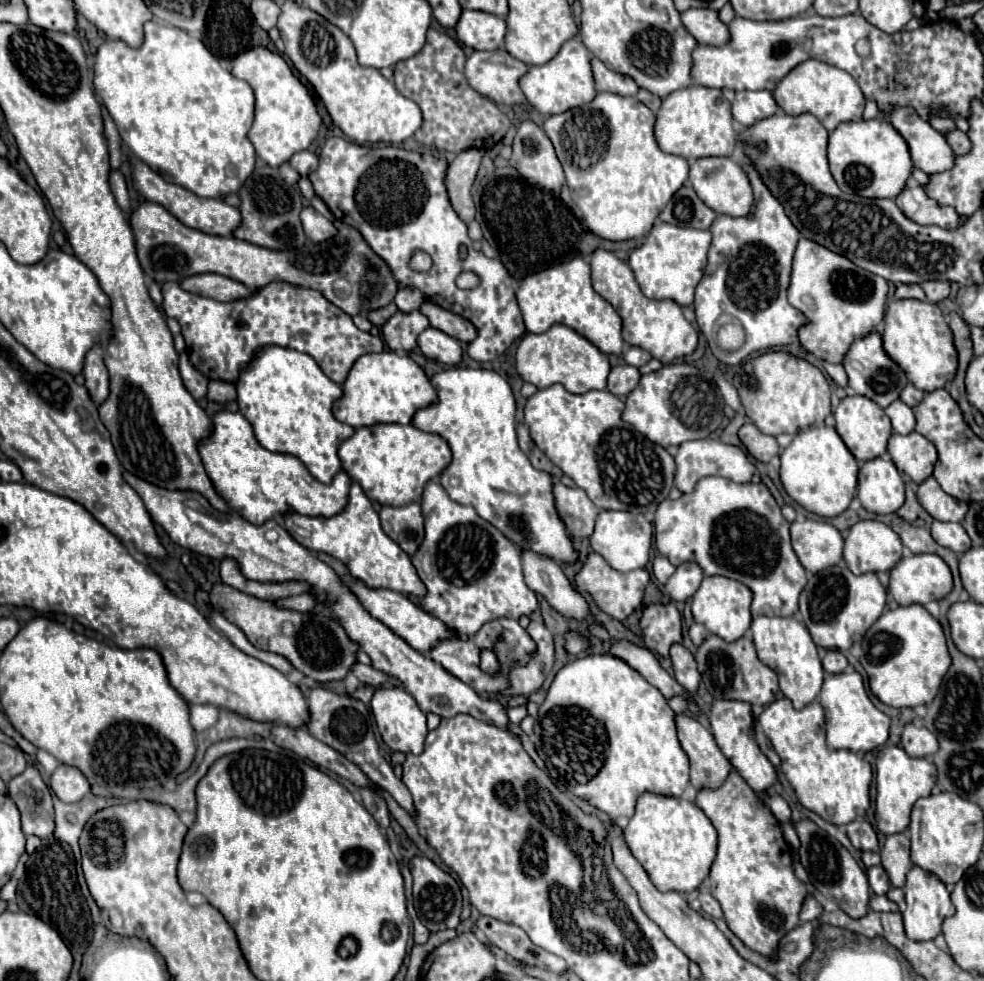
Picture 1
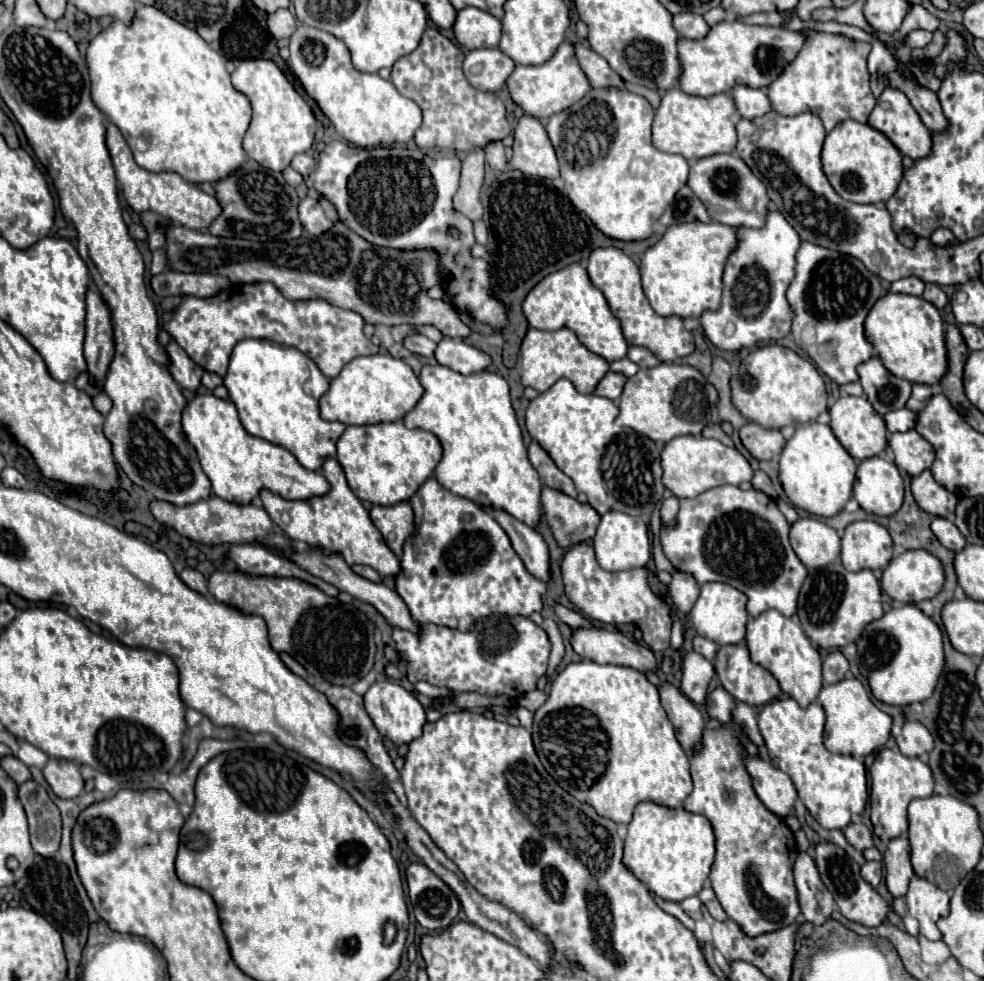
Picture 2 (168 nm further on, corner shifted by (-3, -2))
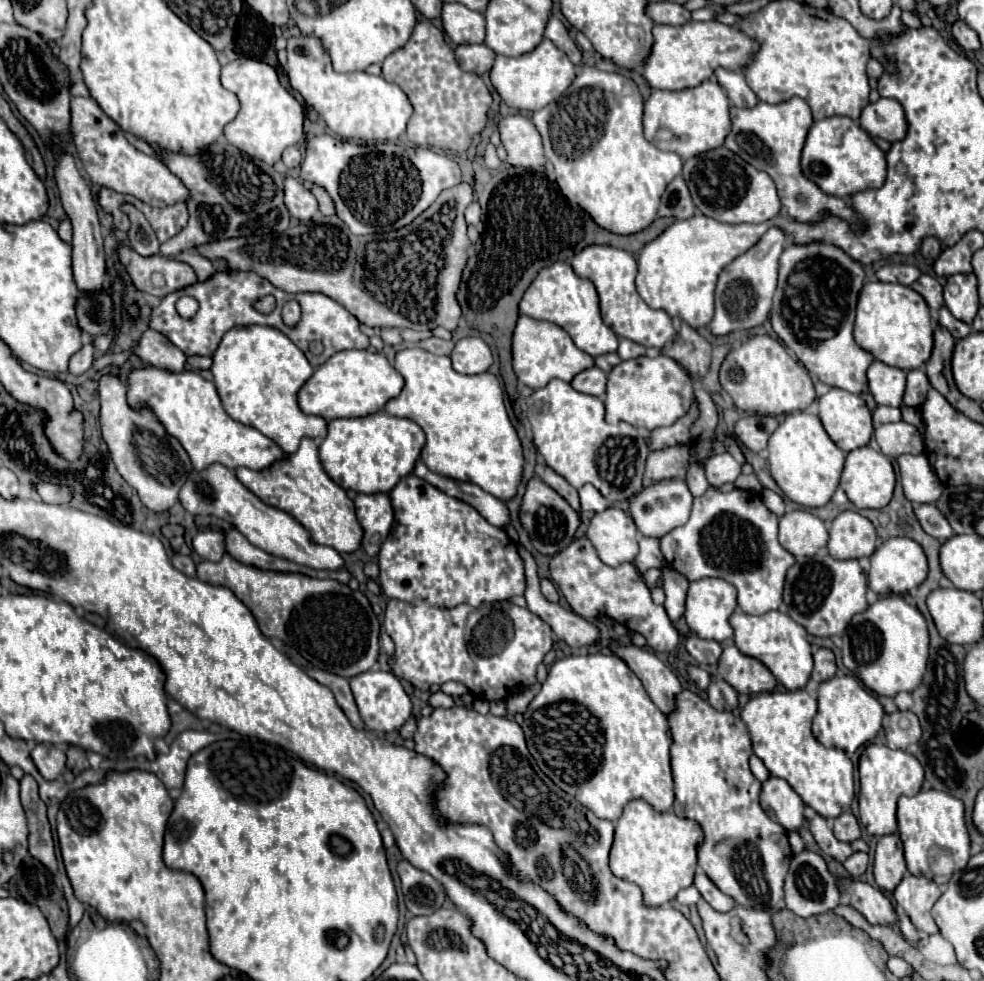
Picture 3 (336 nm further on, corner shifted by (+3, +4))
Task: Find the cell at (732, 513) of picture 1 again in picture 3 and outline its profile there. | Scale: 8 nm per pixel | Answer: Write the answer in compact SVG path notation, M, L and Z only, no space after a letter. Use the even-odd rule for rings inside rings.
M710 487L702 497L694 499L688 523L664 535L660 539L660 545L668 565L682 573L688 581L702 577L720 577L732 583L738 593L738 607L748 615L764 615L766 611L780 607L786 571L794 563L794 557L778 543L778 517L762 503L760 497L750 495L742 489L722 493Z

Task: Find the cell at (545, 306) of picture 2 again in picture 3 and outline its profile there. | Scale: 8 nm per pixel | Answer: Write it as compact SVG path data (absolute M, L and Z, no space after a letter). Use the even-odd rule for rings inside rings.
M554 263L538 273L538 277L526 289L526 295L520 301L520 313L560 325L572 337L574 345L592 357L614 353L618 349L616 333L606 327L600 317L598 293L594 283L578 277L568 263Z

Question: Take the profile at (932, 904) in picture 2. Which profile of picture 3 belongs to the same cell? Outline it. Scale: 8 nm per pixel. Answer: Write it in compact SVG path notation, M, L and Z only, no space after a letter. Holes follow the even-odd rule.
M906 873L900 885L894 889L896 903L910 917L914 927L924 933L938 933L938 925L934 923L930 909L940 899L940 889L932 879L916 877Z

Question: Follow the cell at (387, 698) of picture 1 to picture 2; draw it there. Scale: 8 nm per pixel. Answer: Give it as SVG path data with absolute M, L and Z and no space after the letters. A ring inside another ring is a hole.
M376 681L368 693L364 695L364 703L366 703L366 711L372 717L376 729L380 731L382 737L390 739L394 745L402 745L402 743L412 743L416 737L422 735L422 729L426 725L426 713L424 707L418 703L418 699L406 691L402 685L392 683L392 681Z

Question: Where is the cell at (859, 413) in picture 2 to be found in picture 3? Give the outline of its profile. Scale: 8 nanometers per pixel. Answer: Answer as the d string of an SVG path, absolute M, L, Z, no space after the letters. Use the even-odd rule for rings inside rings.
M830 389L818 399L818 403L822 425L842 451L848 453L868 445L874 431L872 413L860 395L842 389Z

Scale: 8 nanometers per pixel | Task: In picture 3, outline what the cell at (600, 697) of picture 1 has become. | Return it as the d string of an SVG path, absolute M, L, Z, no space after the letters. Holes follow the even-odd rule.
M584 653L568 655L548 671L540 693L524 711L522 723L528 751L562 791L574 795L578 803L590 809L596 817L618 821L622 809L632 799L648 801L656 811L664 813L674 803L674 781L670 773L670 727L666 715L650 701L640 679L616 655Z

